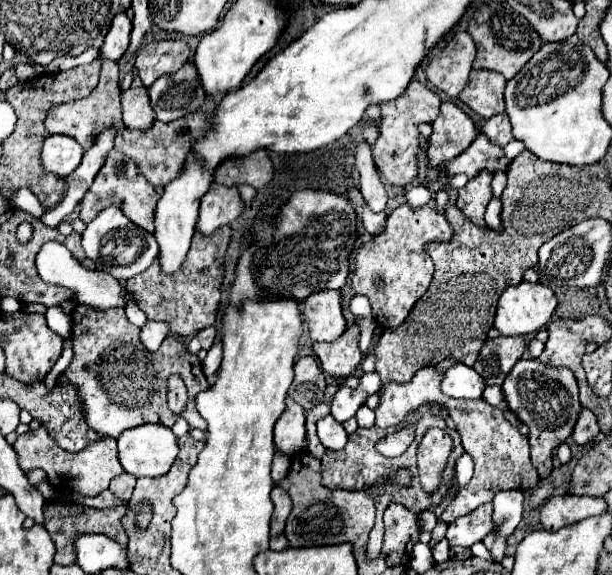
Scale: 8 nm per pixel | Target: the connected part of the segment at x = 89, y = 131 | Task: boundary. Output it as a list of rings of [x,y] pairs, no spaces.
[[[101,53],[97,55],[97,61],[101,61],[101,79],[99,85],[95,87],[95,91],[91,91],[91,95],[77,99],[77,101],[67,101],[67,103],[59,103],[55,107],[51,107],[47,111],[47,119],[45,119],[45,127],[49,133],[63,133],[73,137],[75,141],[79,141],[85,149],[89,149],[91,139],[95,135],[99,135],[105,127],[113,125],[117,131],[123,129],[123,121],[121,121],[121,111],[119,111],[119,99],[121,99],[121,91],[119,91],[119,67],[115,61],[107,61],[101,57]]]

